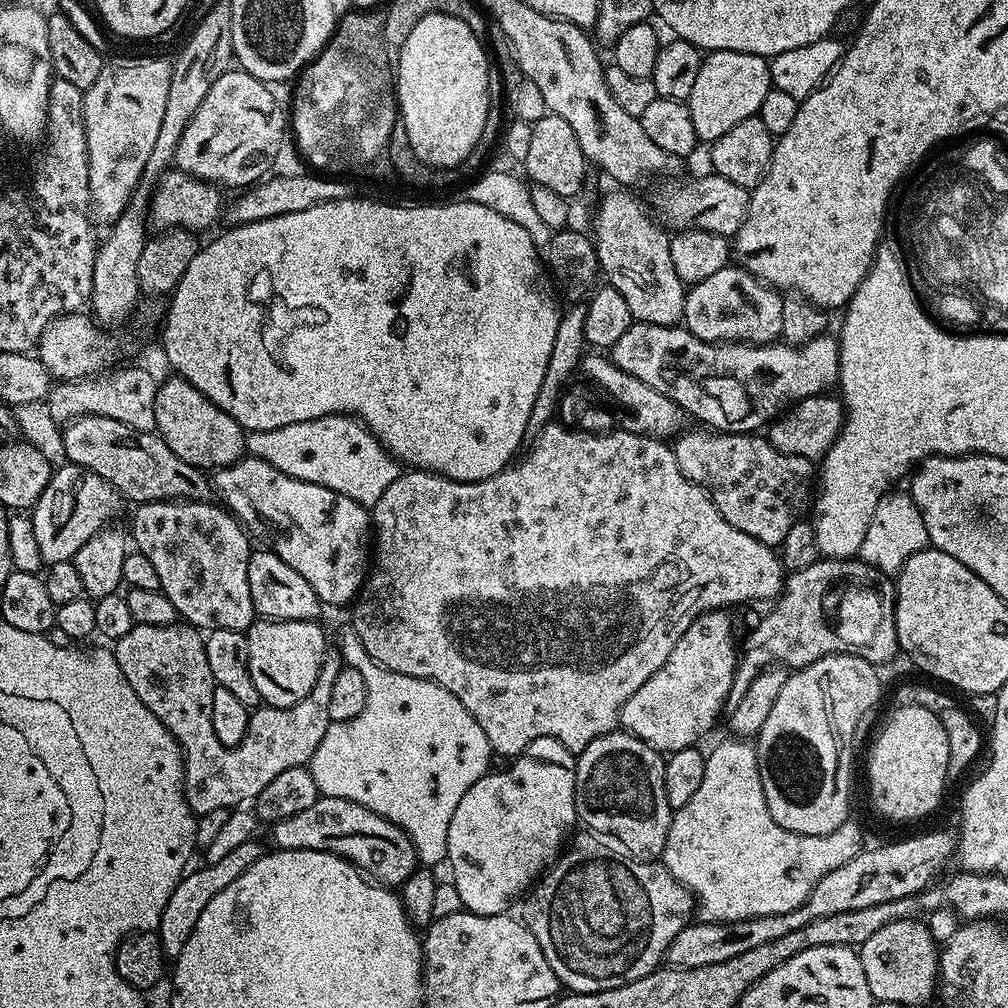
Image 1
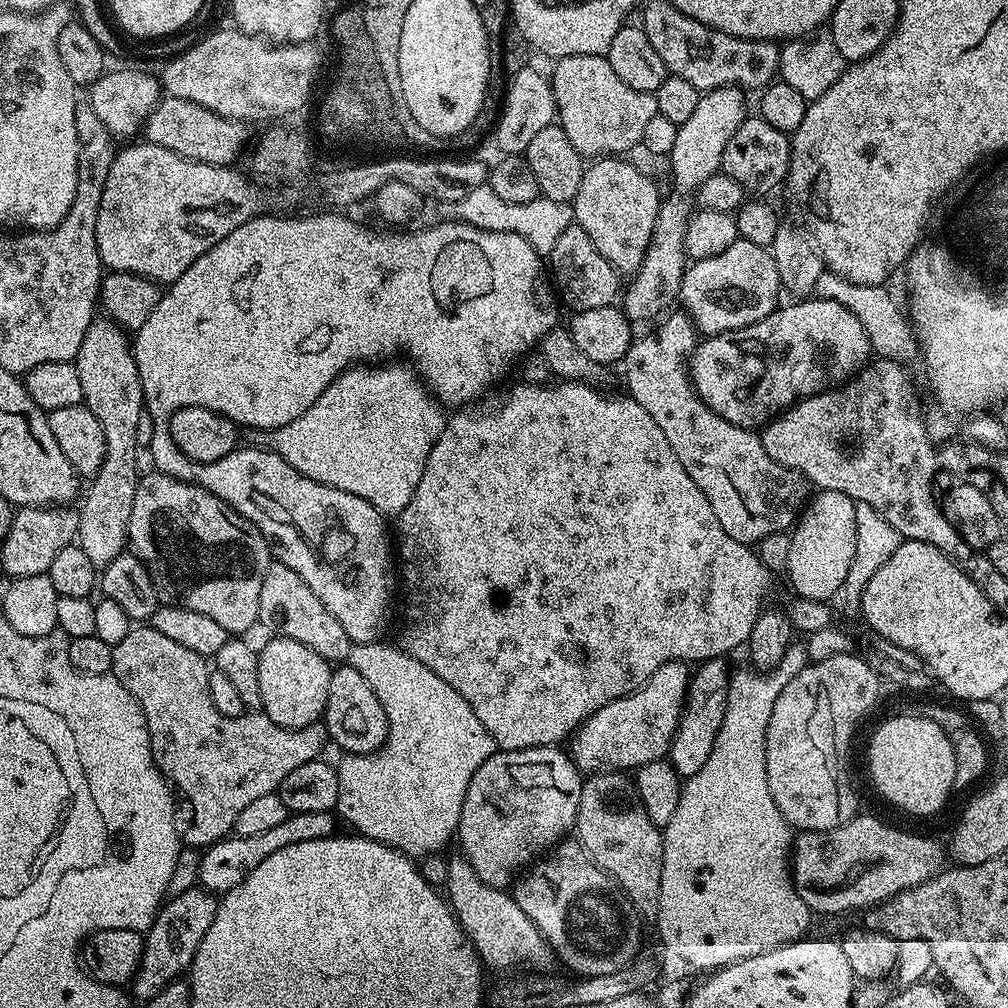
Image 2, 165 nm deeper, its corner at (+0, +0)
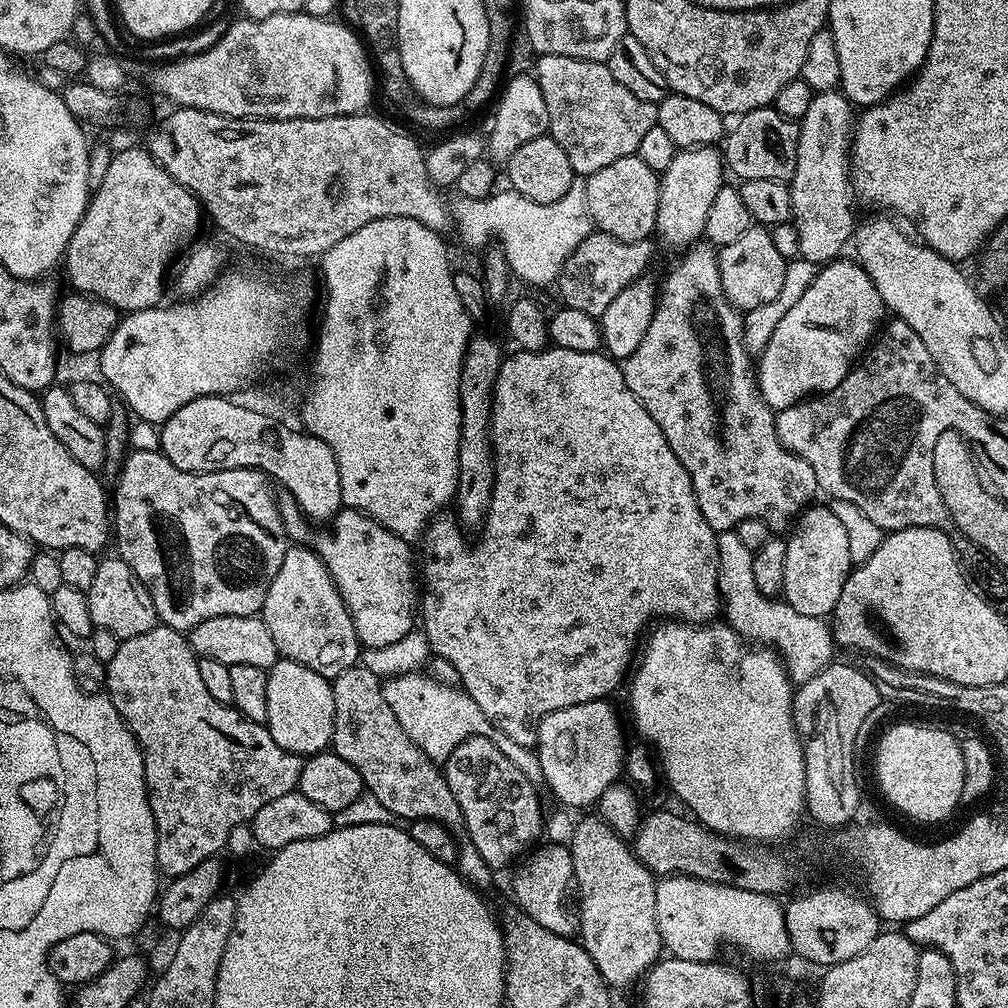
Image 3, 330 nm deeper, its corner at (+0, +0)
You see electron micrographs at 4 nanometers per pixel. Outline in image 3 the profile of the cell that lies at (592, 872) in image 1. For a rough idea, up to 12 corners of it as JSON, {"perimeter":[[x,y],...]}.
{"perimeter":[[541,843],[515,865],[515,907],[572,936],[571,847]]}

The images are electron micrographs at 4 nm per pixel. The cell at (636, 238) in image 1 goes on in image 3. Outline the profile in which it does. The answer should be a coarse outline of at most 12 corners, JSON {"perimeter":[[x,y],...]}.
{"perimeter":[[636,155],[583,181],[593,225],[655,233],[660,176]]}

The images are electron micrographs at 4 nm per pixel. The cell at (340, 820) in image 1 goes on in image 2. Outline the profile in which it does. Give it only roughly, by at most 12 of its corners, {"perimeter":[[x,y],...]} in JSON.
{"perimeter":[[293,812],[201,855],[199,887],[234,890],[270,854],[333,835],[332,812]]}

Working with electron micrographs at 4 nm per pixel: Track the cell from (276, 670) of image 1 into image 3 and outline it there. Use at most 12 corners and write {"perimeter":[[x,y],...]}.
{"perimeter":[[293,660],[267,669],[266,725],[307,758],[332,743],[334,694]]}

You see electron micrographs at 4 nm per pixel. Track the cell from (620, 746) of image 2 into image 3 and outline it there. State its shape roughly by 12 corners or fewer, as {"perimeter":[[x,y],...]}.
{"perimeter":[[612,702],[554,710],[536,729],[544,784],[593,807],[625,771]]}

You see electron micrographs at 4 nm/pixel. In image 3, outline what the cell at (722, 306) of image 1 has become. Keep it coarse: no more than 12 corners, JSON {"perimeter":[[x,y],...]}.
{"perimeter":[[753,226],[718,255],[722,290],[741,313],[781,293],[786,258]]}

